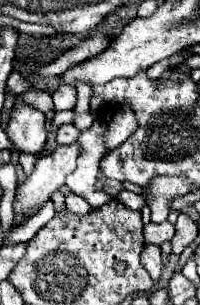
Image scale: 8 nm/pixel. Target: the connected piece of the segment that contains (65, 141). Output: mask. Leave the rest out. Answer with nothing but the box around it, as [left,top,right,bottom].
[57,123,81,145]

